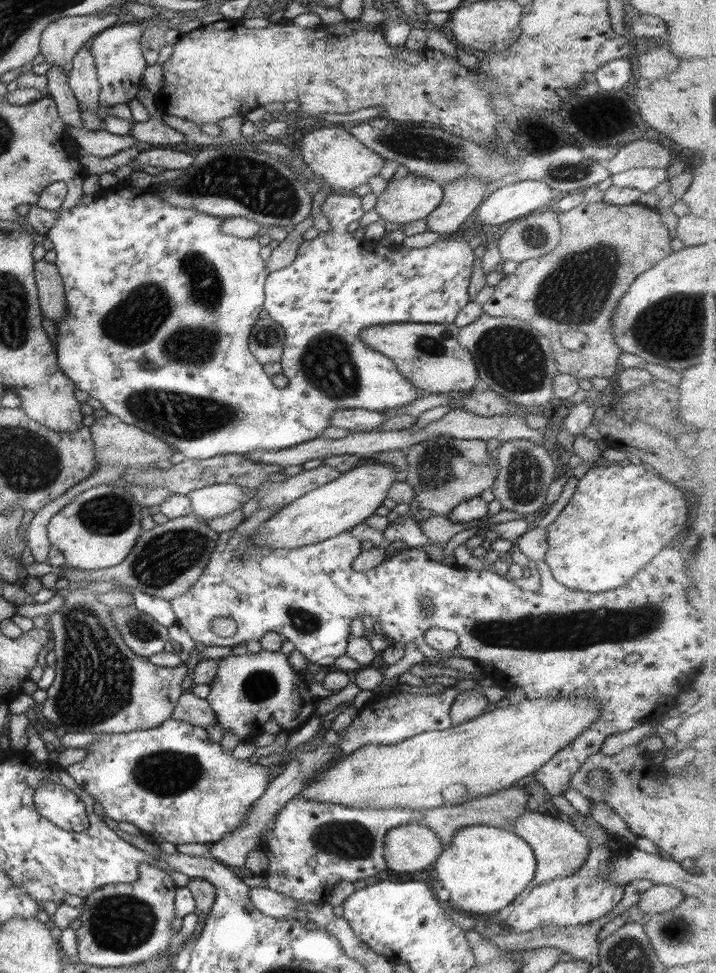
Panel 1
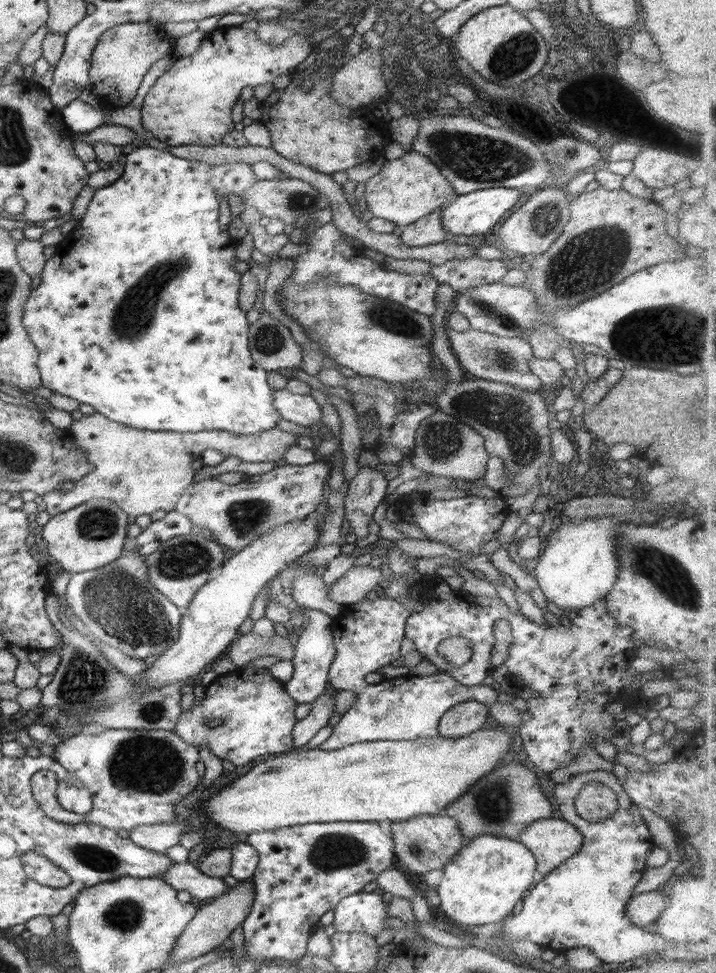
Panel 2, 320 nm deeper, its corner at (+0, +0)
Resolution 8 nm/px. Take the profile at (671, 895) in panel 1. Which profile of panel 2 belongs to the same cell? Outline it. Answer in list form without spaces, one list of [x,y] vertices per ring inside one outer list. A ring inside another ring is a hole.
[[[659,891],[633,895],[625,905],[624,915],[628,922],[641,929],[648,929],[666,907],[666,894]]]

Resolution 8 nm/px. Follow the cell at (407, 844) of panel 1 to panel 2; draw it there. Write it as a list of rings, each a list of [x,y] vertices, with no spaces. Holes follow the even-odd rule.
[[[444,814],[437,816],[419,815],[391,825],[394,855],[400,864],[417,874],[429,870],[441,870],[459,849],[465,845],[465,838],[457,828],[457,821]]]

